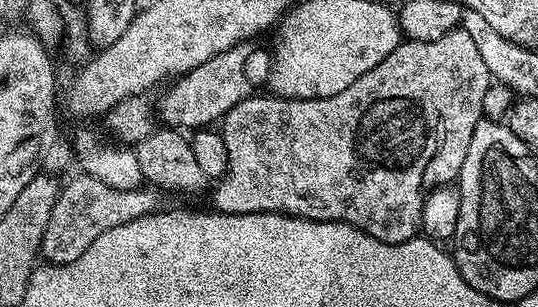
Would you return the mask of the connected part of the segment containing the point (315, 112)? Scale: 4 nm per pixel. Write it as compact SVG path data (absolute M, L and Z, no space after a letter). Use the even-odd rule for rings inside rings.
M459 27L448 31L448 35L440 35L440 39L432 39L431 41L403 40L402 44L396 47L396 51L392 51L392 55L388 55L388 59L384 59L384 63L376 63L376 67L372 67L372 71L368 71L368 75L360 75L360 79L356 79L356 83L352 83L352 87L344 87L344 91L340 91L340 95L332 95L324 99L283 99L277 95L269 95L270 97L251 95L246 97L240 103L236 103L236 107L232 107L232 111L228 111L220 122L220 132L225 144L225 150L228 151L228 163L226 173L213 186L215 187L213 208L219 213L287 213L289 217L303 217L304 219L312 219L313 221L342 221L345 225L350 225L353 229L364 231L384 243L404 243L405 241L411 241L413 237L419 236L422 227L422 212L424 211L424 203L426 202L427 195L433 189L446 187L451 183L457 182L460 167L464 167L464 155L468 155L468 143L472 143L472 131L476 131L476 123L483 120L484 113L482 113L482 108L486 105L486 92L489 91L490 85L492 86L492 78L484 65L483 58L479 54L479 49L472 43L468 31Z

